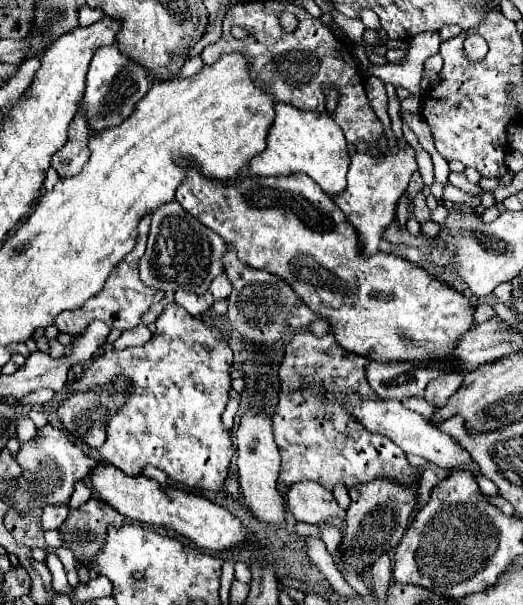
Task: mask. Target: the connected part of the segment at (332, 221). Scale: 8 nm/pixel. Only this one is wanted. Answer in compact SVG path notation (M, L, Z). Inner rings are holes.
M188 171L182 187L176 191L176 201L232 245L244 265L264 269L290 283L300 303L308 305L316 315L330 323L330 331L342 349L380 363L412 363L416 367L440 363L446 371L462 373L462 369L454 365L456 357L452 351L458 339L474 327L476 307L462 293L436 279L428 269L414 267L408 259L386 251L364 257L352 223L348 223L344 213L308 175L248 175L236 183L218 183L218 179L202 179L198 171Z

